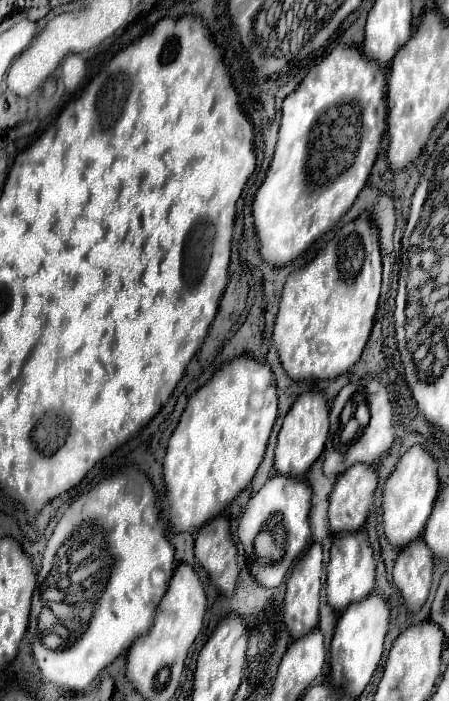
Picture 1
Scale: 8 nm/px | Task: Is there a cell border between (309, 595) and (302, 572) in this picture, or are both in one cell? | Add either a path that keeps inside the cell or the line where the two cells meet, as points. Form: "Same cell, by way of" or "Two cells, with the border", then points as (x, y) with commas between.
Same cell, by way of (306, 596), (302, 583)

